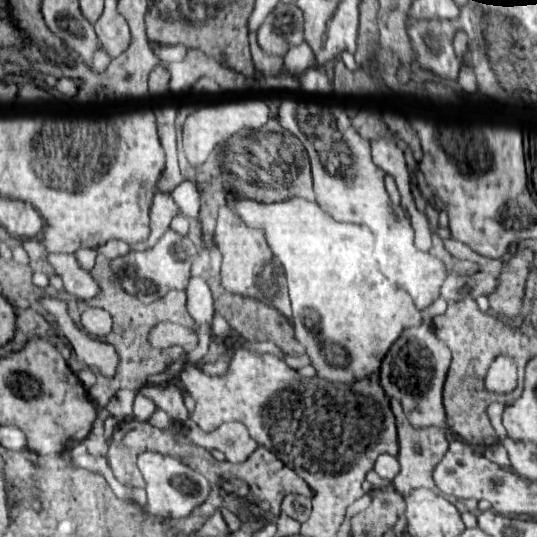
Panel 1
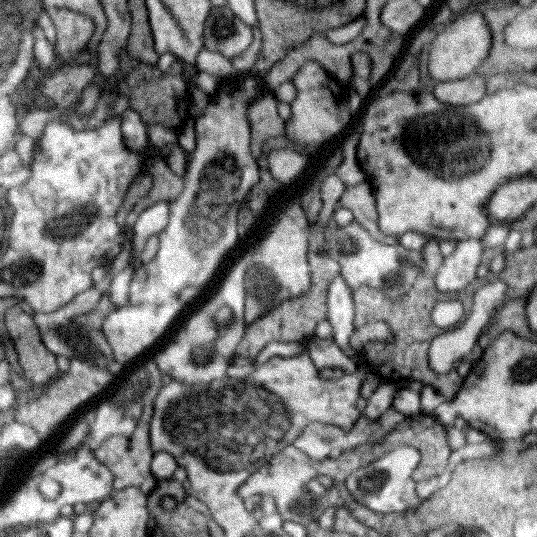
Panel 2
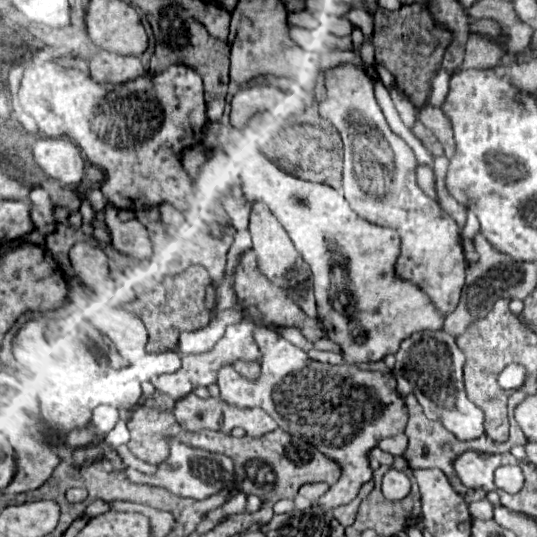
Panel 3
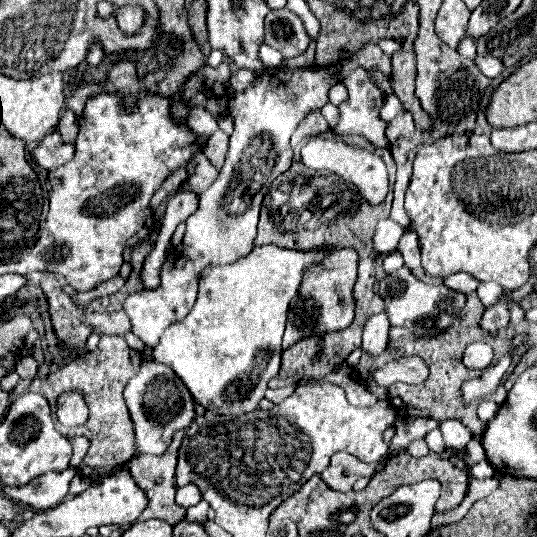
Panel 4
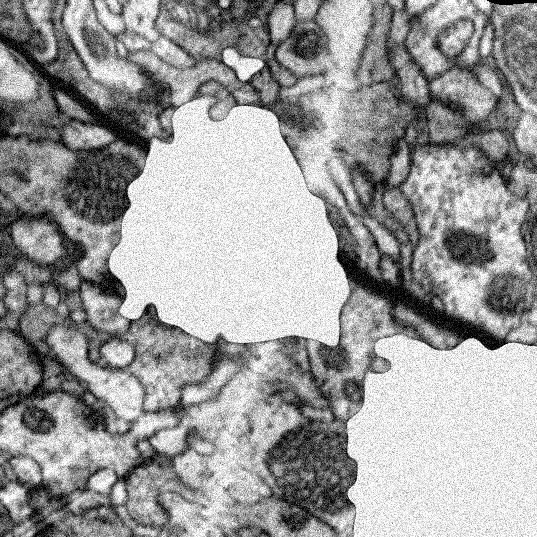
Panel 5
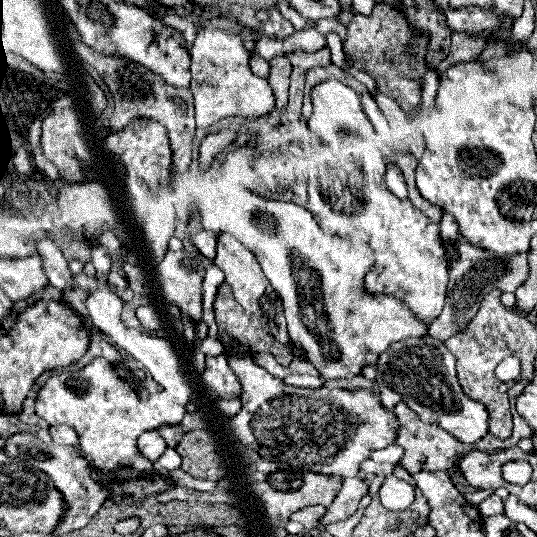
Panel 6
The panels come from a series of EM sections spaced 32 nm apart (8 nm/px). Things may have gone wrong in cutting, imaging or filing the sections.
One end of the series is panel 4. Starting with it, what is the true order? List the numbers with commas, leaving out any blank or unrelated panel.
4, 1, 2, 5, 3, 6

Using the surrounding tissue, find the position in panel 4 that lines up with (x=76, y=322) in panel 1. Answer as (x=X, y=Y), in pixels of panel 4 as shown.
(x=497, y=355)

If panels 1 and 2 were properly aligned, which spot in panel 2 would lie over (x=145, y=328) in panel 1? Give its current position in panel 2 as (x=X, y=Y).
(x=401, y=326)

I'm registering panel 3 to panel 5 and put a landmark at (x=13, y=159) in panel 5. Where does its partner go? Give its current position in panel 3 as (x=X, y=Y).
(x=37, y=84)

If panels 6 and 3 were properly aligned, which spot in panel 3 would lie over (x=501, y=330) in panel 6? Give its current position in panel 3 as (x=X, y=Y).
(x=508, y=337)

